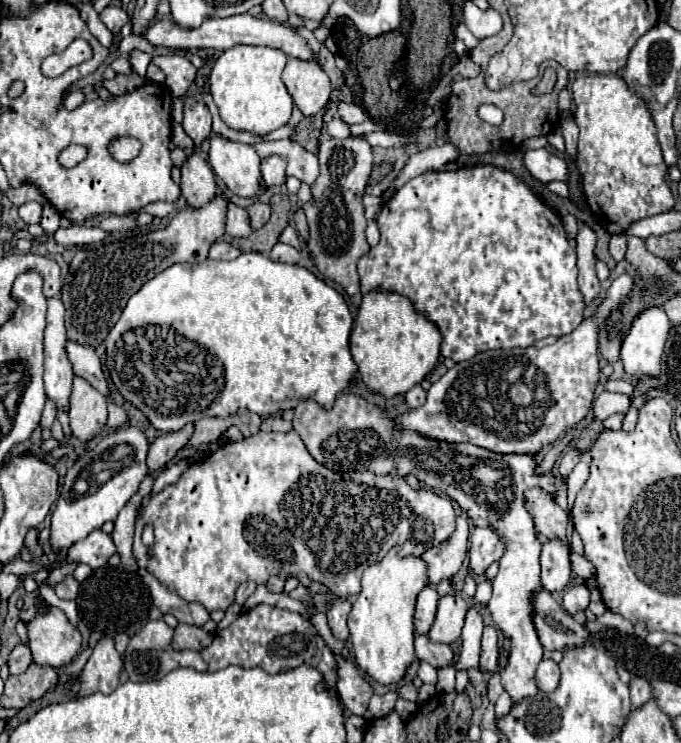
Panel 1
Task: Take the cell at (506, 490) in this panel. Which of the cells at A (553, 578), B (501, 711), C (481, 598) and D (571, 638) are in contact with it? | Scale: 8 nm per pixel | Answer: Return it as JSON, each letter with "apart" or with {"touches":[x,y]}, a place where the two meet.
{"A":{"touches":[540,566]},"B":{"touches":[509,696]},"C":{"touches":[491,593]},"D":{"touches":[533,621]}}

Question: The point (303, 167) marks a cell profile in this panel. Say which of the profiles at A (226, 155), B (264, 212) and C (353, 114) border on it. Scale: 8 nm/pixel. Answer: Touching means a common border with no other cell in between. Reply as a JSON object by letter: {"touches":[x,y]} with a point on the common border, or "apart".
{"A":{"touches":[257,152]},"B":"apart","C":"apart"}

